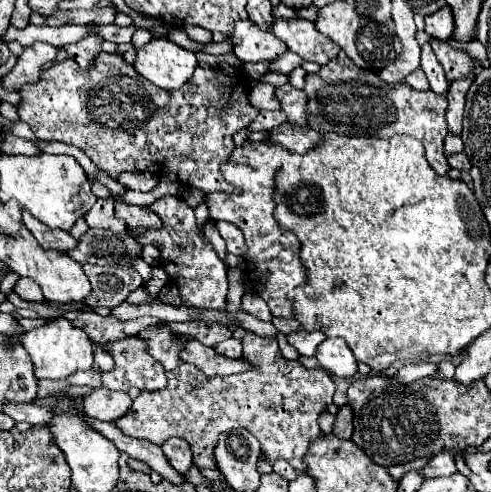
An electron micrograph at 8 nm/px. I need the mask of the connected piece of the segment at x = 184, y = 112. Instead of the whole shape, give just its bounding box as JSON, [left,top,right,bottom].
[18,53,258,195]

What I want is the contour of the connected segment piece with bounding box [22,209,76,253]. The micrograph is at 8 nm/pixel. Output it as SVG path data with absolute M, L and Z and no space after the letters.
M22 209L22 223L28 227L28 231L36 237L36 241L44 249L56 249L56 251L68 251L76 247L76 239L68 231L52 231L50 227L44 227L36 217L28 215L28 211Z

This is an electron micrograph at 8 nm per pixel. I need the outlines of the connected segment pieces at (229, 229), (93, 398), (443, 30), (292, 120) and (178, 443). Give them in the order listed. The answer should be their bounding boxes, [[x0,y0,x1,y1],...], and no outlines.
[[216,223,246,257],[82,389,132,421],[424,7,454,41],[276,83,308,125],[162,437,192,473]]

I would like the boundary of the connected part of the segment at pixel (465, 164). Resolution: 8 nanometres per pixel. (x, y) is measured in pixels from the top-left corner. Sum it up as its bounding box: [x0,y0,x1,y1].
[448,153,472,171]

